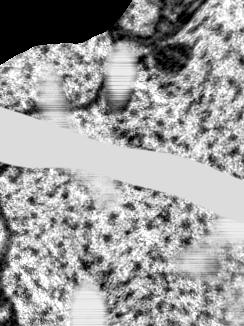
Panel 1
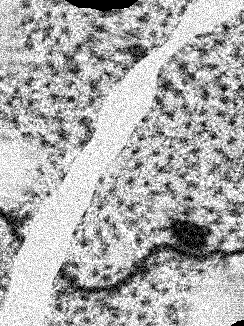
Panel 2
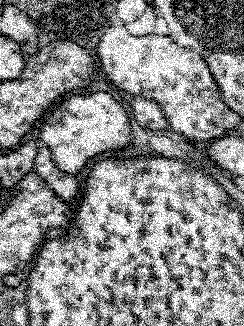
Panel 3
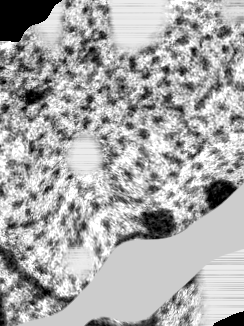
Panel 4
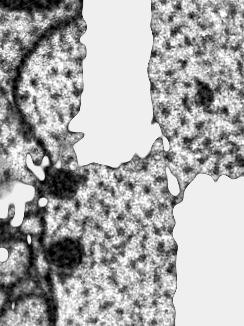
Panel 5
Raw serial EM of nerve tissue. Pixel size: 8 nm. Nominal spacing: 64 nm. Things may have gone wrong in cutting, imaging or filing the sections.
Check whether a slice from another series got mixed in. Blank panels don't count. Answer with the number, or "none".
3

